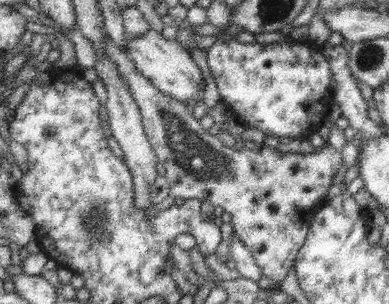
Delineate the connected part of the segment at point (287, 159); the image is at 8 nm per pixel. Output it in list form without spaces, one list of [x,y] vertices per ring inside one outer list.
[[[107,37],[104,42],[105,53],[109,56],[109,59],[117,65],[117,71],[123,77],[125,85],[129,87],[131,91],[131,97],[135,99],[137,107],[141,112],[143,118],[143,127],[145,135],[147,135],[148,141],[151,143],[153,152],[155,153],[158,164],[162,164],[165,169],[165,178],[170,187],[170,195],[173,198],[182,198],[187,200],[199,200],[199,202],[210,202],[214,207],[221,207],[227,214],[231,214],[231,223],[233,227],[233,236],[241,240],[247,245],[247,248],[251,251],[257,266],[262,270],[262,276],[271,278],[273,282],[281,282],[287,276],[289,269],[294,266],[295,259],[297,258],[299,249],[303,246],[304,240],[306,239],[309,227],[311,226],[312,218],[315,217],[315,214],[318,210],[321,210],[323,206],[327,204],[327,194],[330,187],[333,185],[333,177],[337,174],[339,168],[343,166],[343,161],[341,159],[341,152],[336,150],[334,147],[328,145],[319,150],[316,153],[285,153],[279,151],[276,148],[272,147],[263,147],[257,145],[254,149],[249,149],[243,147],[240,151],[236,150],[232,146],[227,146],[221,139],[219,135],[212,136],[207,130],[204,130],[200,124],[200,120],[193,117],[191,109],[187,107],[184,102],[179,102],[167,94],[163,94],[161,90],[158,90],[155,86],[151,85],[151,82],[147,81],[147,78],[144,78],[141,73],[136,71],[135,64],[124,54],[122,50],[119,50],[119,47],[112,41],[111,37]]]

